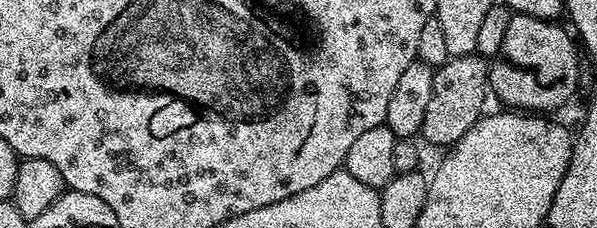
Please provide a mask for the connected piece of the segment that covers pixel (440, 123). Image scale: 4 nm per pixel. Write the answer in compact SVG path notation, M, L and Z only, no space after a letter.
M453 55L447 63L435 68L434 93L430 93L430 102L426 108L426 117L422 121L419 138L433 143L436 147L451 148L474 126L479 119L484 118L488 99L490 100L490 84L488 72L490 63L485 56Z

